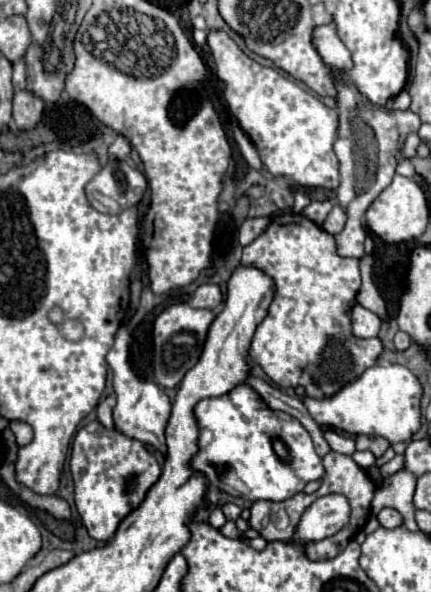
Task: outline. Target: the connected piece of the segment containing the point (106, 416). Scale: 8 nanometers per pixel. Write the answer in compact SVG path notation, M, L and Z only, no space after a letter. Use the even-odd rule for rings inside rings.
M110 395L110 397L106 397L106 401L102 401L102 403L98 405L98 421L100 421L104 427L108 427L108 429L114 427L114 421L112 421L114 401L116 401L116 399Z

